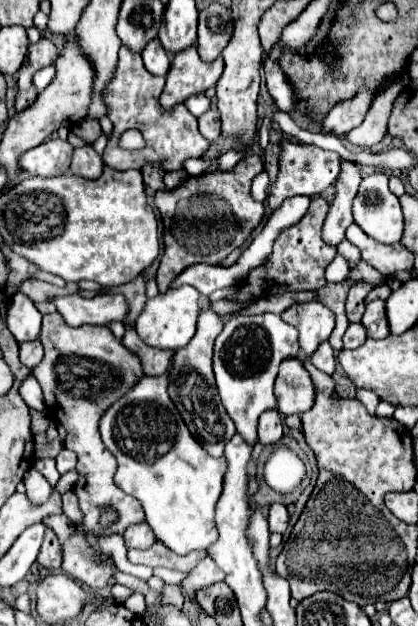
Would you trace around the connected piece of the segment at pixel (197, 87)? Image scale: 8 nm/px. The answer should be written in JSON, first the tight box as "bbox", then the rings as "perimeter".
{"bbox":[160,46,222,110],"perimeter":[[[194,46],[178,52],[172,60],[170,72],[166,74],[166,86],[160,96],[160,106],[164,110],[172,110],[174,106],[186,102],[190,96],[206,92],[218,82],[222,70],[222,58],[216,58],[214,62],[202,62]]]}

